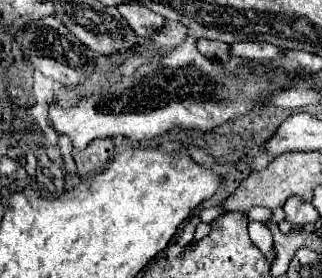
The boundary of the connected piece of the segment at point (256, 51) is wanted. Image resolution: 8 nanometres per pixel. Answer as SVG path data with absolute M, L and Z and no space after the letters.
M236 42L230 46L230 56L248 60L272 60L278 56L278 48L268 42Z

